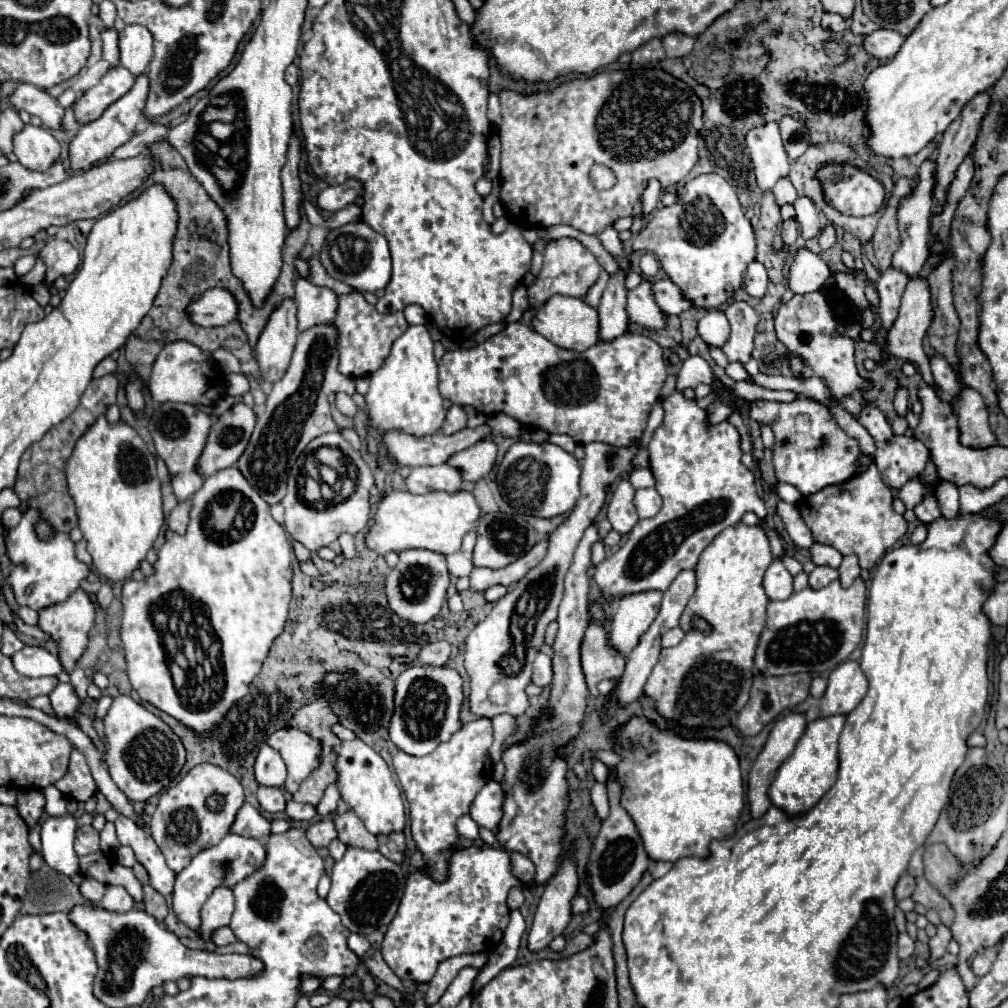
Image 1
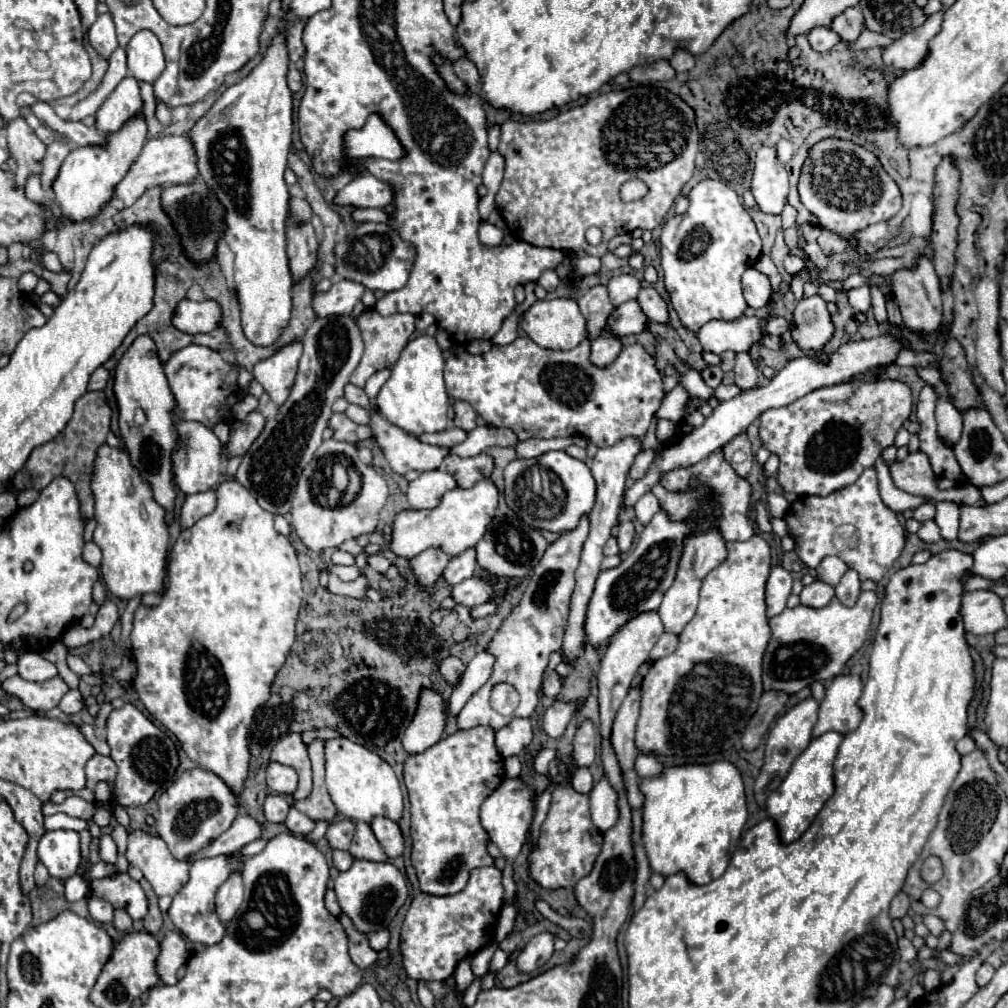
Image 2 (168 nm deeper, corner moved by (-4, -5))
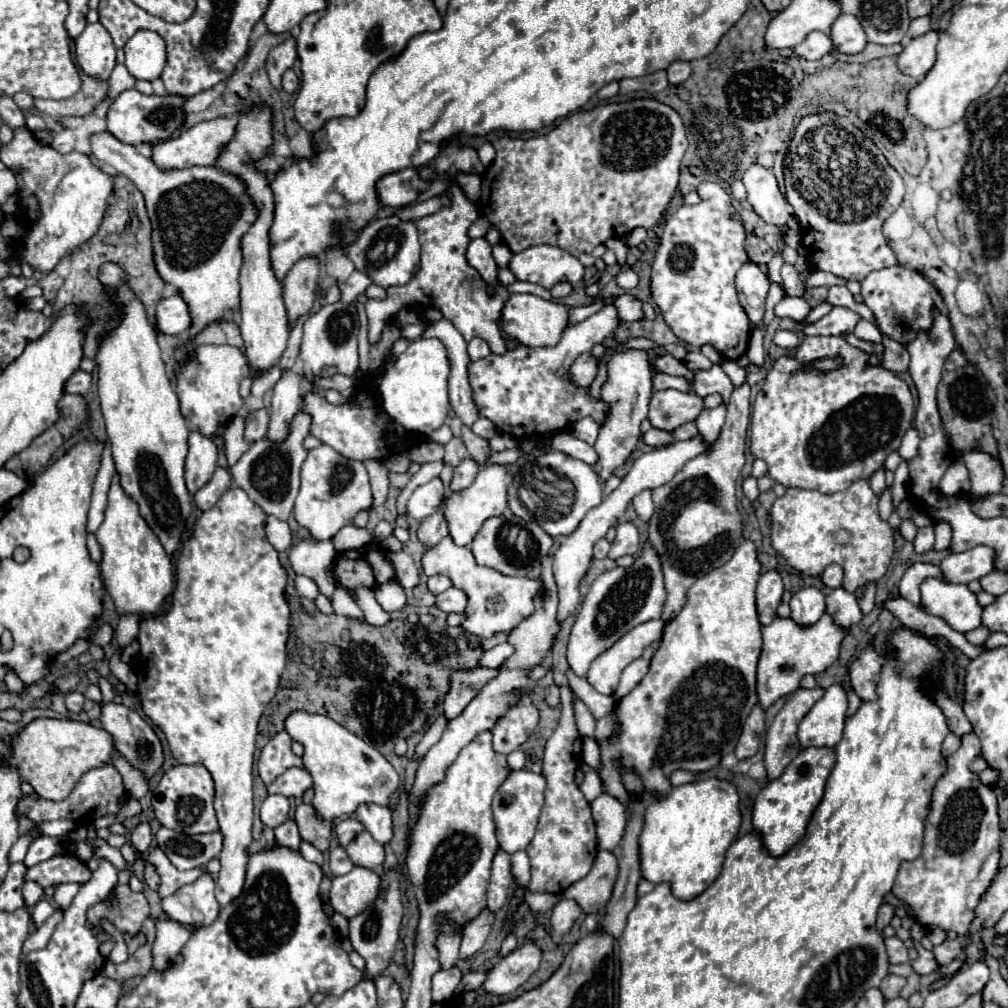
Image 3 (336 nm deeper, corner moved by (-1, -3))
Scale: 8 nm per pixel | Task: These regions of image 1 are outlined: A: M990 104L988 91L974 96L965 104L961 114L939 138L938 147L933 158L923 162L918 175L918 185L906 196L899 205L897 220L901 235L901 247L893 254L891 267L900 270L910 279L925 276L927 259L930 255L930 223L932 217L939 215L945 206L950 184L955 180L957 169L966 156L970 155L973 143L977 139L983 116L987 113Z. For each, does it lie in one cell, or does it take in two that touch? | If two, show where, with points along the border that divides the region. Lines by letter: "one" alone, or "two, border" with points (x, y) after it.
A: two, border (933, 158), (932, 187), (932, 216)

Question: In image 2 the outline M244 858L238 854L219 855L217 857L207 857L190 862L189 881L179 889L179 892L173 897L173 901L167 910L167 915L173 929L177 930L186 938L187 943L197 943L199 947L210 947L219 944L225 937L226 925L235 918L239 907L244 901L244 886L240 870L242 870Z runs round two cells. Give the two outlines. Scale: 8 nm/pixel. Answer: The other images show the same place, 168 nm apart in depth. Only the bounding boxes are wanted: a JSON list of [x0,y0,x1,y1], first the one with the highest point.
[[166,854,243,948],[214,872,244,925]]

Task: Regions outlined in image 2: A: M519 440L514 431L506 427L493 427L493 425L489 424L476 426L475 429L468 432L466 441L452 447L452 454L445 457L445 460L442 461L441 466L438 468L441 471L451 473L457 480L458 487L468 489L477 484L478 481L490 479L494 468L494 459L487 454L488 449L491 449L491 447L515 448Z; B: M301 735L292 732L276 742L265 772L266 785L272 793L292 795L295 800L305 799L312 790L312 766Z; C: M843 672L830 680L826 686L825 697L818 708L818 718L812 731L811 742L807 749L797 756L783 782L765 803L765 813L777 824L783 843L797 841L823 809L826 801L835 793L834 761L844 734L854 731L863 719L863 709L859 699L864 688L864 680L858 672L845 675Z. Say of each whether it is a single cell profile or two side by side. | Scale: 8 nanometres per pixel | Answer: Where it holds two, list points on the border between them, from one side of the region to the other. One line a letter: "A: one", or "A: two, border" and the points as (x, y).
A: two, border (485, 452), (466, 457), (452, 454)
B: two, border (270, 762), (275, 761), (287, 764), (296, 772), (297, 784), (293, 794)
C: two, border (843, 734), (837, 730), (828, 730), (812, 737)

